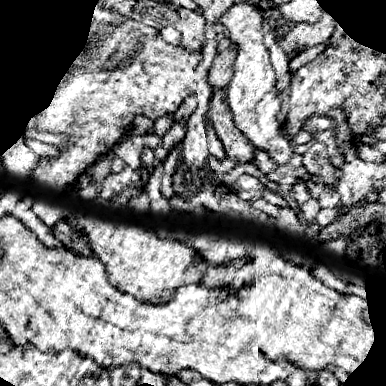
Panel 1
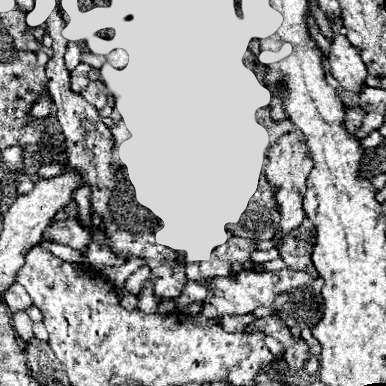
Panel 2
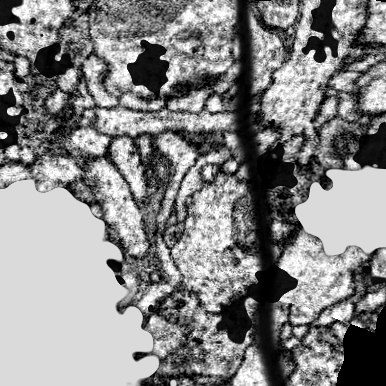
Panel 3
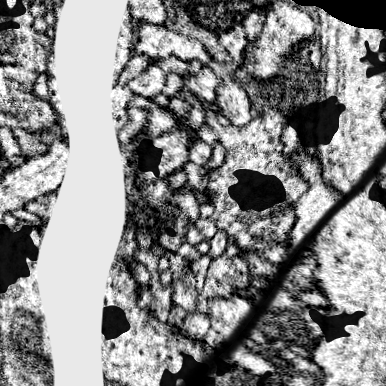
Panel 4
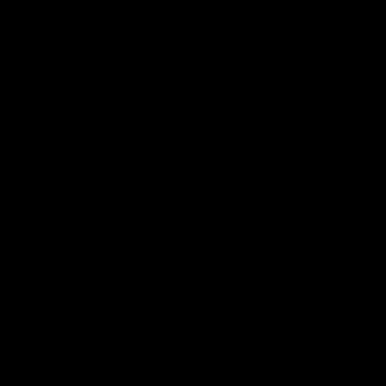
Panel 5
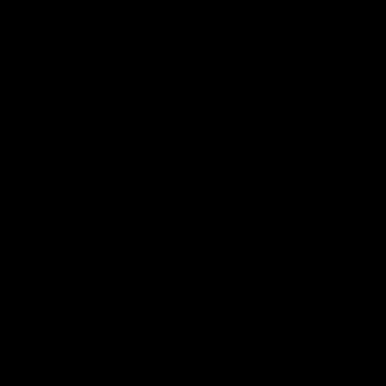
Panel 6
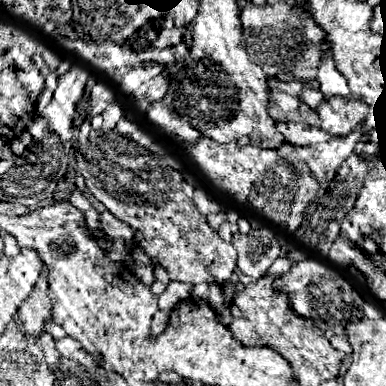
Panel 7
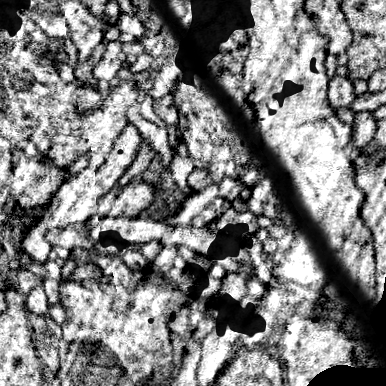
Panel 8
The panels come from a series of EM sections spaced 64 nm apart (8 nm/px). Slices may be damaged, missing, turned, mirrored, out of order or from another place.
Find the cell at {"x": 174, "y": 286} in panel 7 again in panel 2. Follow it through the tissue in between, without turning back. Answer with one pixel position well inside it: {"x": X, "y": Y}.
{"x": 147, "y": 302}

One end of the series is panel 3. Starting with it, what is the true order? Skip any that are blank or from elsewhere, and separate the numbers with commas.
3, 8, 1, 4, 2, 7

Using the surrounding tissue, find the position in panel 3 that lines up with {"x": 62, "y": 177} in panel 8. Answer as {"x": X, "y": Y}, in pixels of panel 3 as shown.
{"x": 77, "y": 188}

